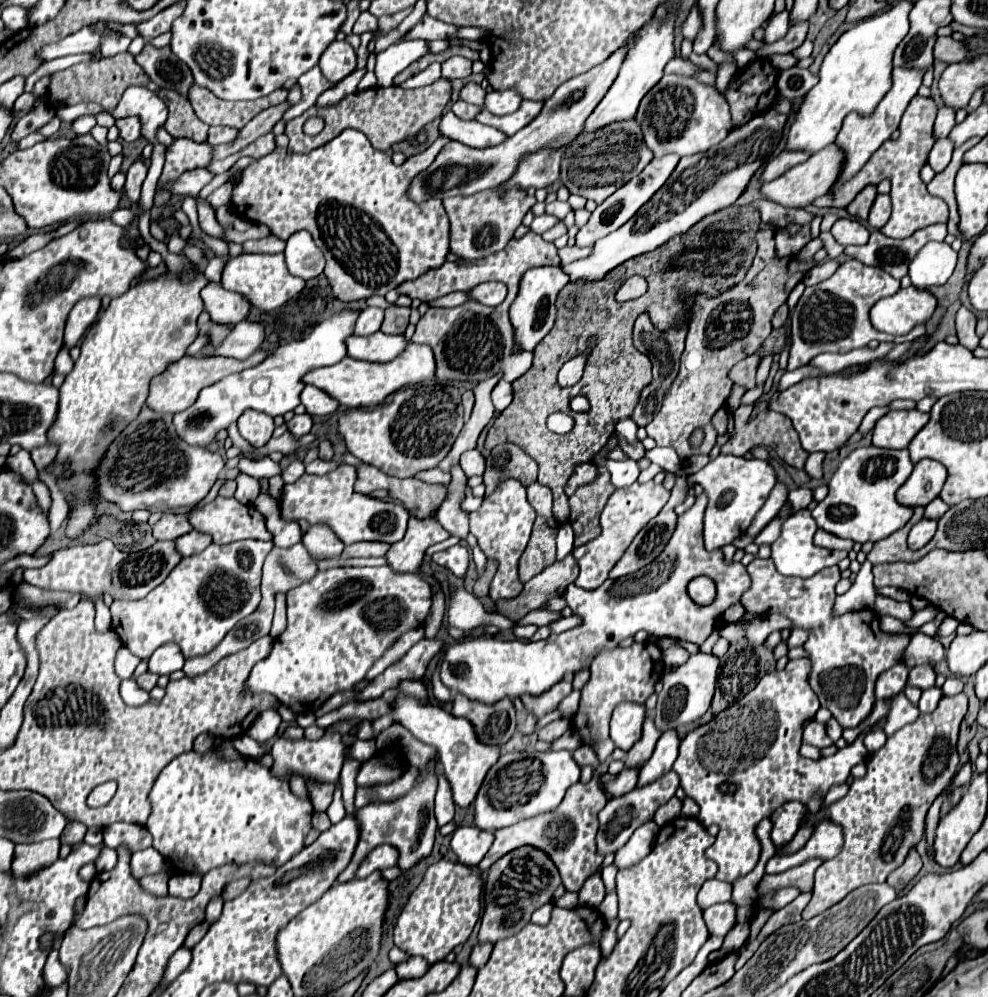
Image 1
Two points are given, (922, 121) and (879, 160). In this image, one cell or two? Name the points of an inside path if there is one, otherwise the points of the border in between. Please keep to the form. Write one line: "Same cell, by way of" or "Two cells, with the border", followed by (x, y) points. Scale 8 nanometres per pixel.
Same cell, by way of (909, 130)

